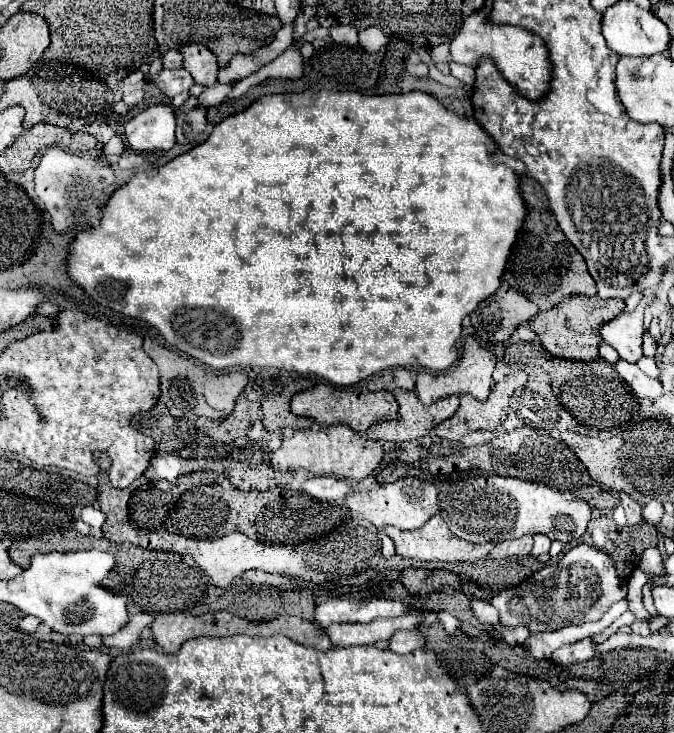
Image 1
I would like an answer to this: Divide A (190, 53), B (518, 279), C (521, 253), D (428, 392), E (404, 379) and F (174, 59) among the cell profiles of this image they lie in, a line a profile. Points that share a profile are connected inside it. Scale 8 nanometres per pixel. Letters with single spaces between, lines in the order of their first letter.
A
B C
D
E
F

